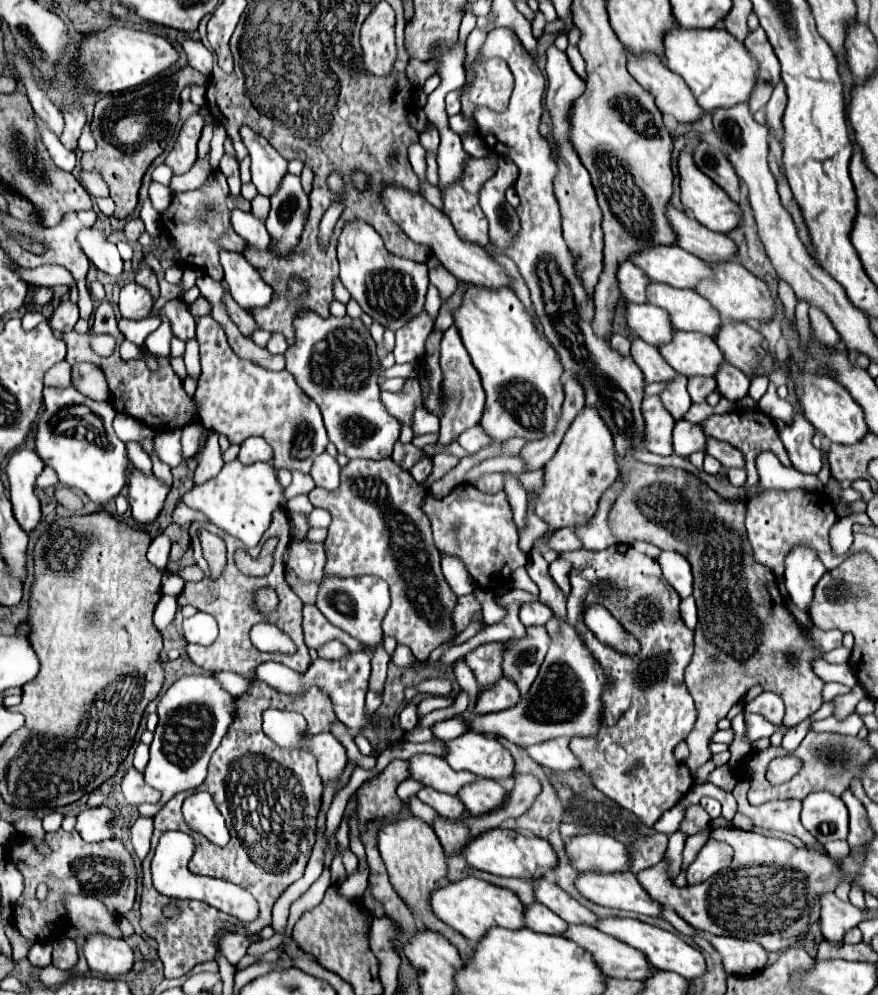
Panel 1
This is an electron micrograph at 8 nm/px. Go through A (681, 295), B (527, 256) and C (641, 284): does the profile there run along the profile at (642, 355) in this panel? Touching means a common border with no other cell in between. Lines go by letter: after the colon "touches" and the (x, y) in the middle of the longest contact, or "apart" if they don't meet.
A: apart
B: touches (639, 367)
C: apart

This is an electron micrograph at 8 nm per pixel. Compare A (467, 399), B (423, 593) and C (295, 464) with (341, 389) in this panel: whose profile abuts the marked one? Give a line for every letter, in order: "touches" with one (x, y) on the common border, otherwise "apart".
A: apart
B: touches (369, 459)
C: touches (312, 400)

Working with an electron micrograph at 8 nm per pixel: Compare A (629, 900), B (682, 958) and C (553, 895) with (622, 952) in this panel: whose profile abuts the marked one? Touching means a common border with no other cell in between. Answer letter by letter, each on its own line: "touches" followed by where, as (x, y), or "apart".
A: apart
B: touches (629, 945)
C: touches (583, 924)

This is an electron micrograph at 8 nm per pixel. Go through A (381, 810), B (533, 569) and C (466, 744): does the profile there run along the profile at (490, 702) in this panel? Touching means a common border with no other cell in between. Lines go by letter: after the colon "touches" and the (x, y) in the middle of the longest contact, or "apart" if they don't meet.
A: apart
B: touches (498, 711)
C: apart

